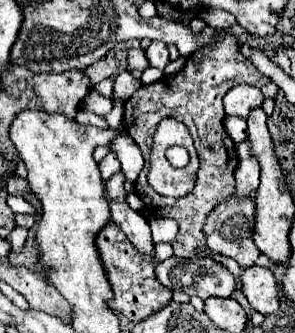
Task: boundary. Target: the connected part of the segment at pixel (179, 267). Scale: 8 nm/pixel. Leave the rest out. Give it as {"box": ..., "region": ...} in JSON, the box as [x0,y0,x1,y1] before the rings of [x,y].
{"box":[155,258,237,298],"region":[[[167,258],[155,266],[157,280],[169,290],[183,290],[189,296],[231,298],[237,282],[233,274],[213,258]]]}

